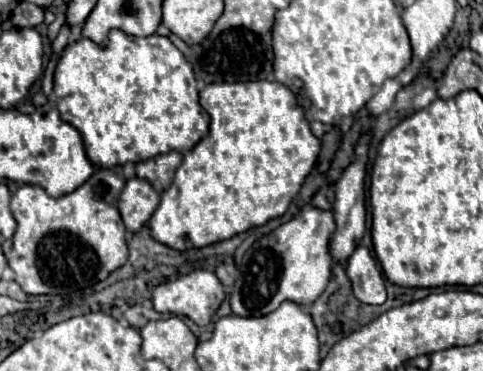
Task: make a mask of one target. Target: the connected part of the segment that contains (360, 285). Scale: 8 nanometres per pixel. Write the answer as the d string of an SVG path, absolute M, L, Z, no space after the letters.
M358 246L346 264L346 274L352 282L352 292L364 304L380 306L386 302L384 276L364 246Z

